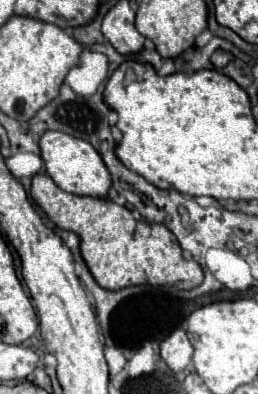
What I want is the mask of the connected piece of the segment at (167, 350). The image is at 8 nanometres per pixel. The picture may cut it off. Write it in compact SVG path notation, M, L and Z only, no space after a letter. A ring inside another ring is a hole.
M176 329L172 331L162 343L160 343L160 357L162 361L174 371L184 371L186 365L190 365L192 359L192 345L186 339L186 331L184 329Z

